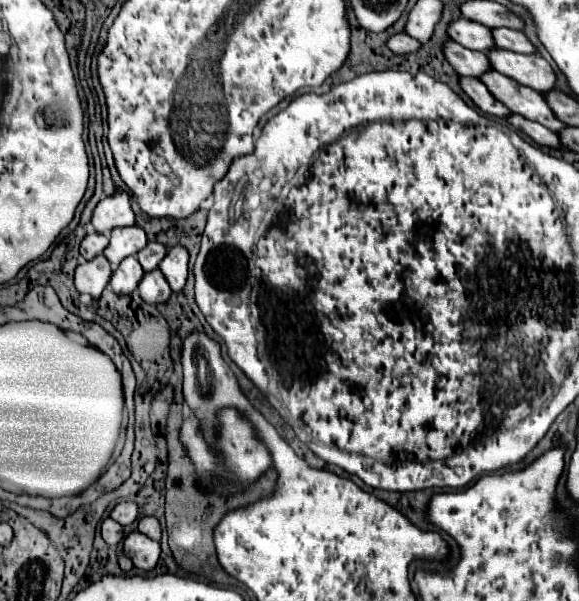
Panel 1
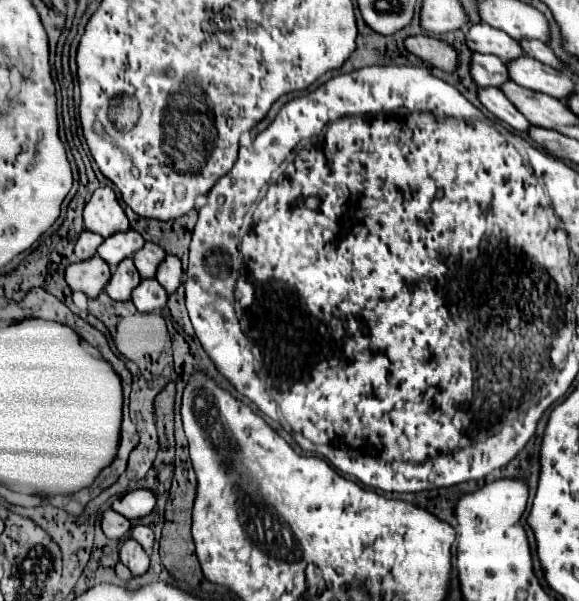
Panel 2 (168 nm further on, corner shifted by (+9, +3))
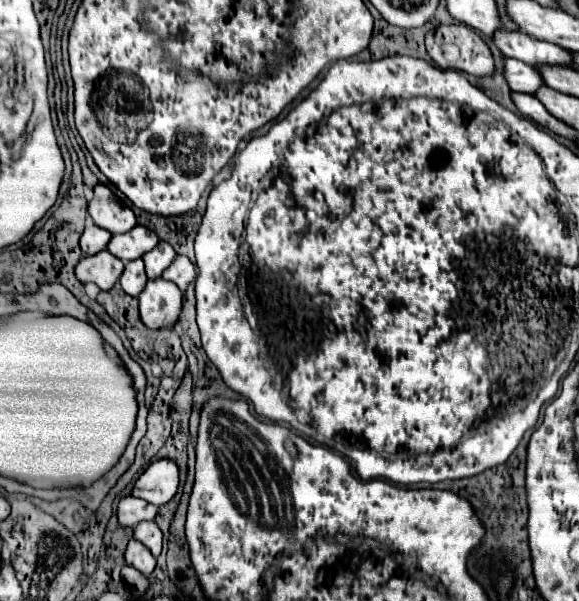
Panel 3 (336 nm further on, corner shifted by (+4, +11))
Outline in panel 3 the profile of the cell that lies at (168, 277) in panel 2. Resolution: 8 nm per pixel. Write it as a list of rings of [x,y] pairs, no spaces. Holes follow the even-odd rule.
[[[177,256],[173,260],[173,264],[163,272],[163,278],[175,282],[181,290],[185,290],[187,284],[195,280],[195,276],[197,276],[195,264],[187,256]]]

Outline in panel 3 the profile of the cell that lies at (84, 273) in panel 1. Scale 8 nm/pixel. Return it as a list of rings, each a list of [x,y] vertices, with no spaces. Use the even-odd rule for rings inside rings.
[[[101,250],[93,256],[83,256],[75,266],[75,276],[79,282],[93,282],[101,290],[113,288],[123,272],[123,262],[115,258],[111,252]]]

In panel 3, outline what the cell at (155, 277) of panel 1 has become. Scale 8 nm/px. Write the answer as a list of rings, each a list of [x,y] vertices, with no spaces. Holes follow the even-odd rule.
[[[163,278],[149,280],[139,294],[139,312],[147,328],[173,328],[181,312],[181,290]]]

